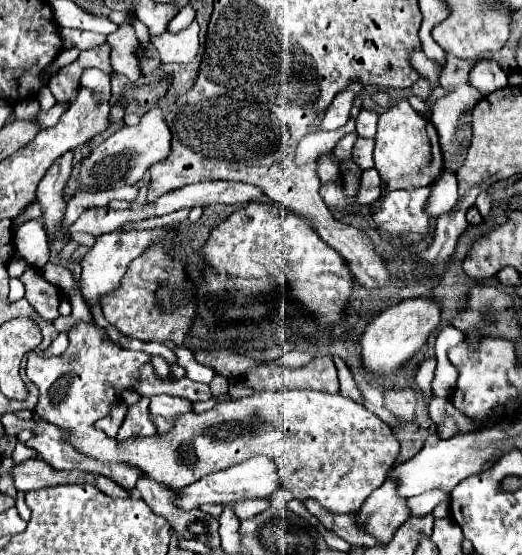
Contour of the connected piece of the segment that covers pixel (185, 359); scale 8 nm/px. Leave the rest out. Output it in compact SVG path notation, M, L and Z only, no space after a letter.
M166 344L166 346L174 350L174 354L176 354L176 358L178 358L178 364L186 370L186 376L188 376L190 380L210 384L210 382L212 382L212 378L214 378L214 376L218 376L218 372L216 372L216 370L212 370L210 366L200 364L200 362L192 356L192 352L190 352L188 348L184 348L184 346L174 348L174 344Z

